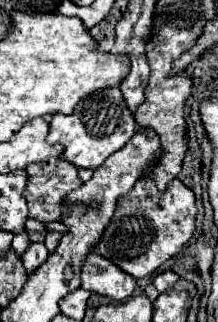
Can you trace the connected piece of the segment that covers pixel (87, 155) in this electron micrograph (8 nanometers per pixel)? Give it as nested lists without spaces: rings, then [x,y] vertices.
[[[120,88],[102,90],[102,94],[92,94],[78,104],[74,114],[56,114],[50,122],[48,142],[58,142],[64,146],[62,158],[80,168],[98,168],[110,154],[120,150],[134,136],[134,116],[126,108]]]

